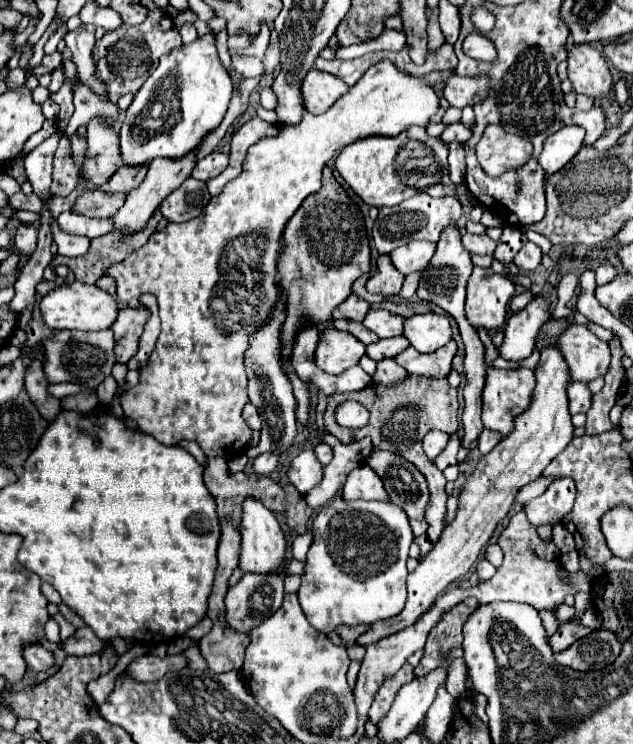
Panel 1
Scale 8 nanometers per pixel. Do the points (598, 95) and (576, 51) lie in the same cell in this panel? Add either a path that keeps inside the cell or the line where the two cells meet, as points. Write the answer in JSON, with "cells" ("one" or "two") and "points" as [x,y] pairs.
{"cells":"one","points":[[592,59]]}

